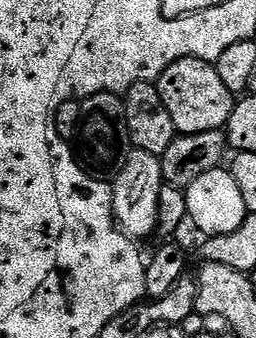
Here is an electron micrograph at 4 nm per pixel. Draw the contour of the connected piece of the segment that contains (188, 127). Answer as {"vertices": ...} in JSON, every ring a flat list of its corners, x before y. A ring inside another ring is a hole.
{"vertices":[[199,58,176,60,158,77,156,83,164,108,172,115,172,124,178,134,195,134,222,130,234,111,236,96,228,92,220,80,217,65]]}

